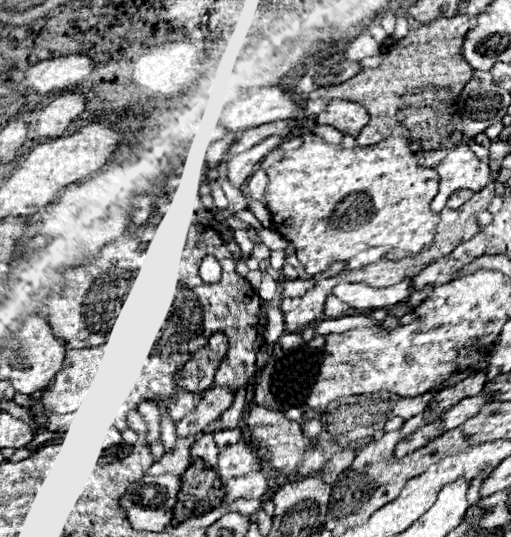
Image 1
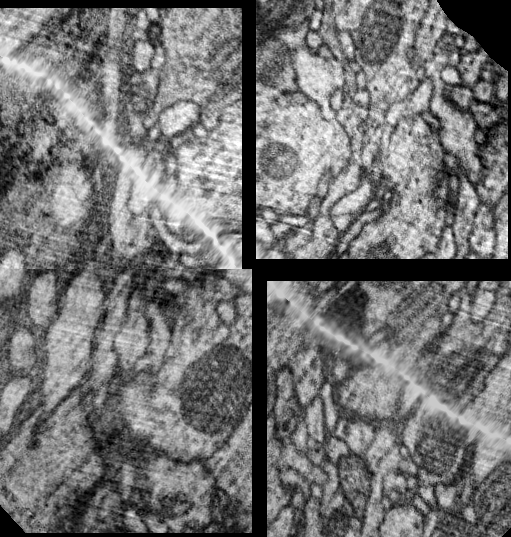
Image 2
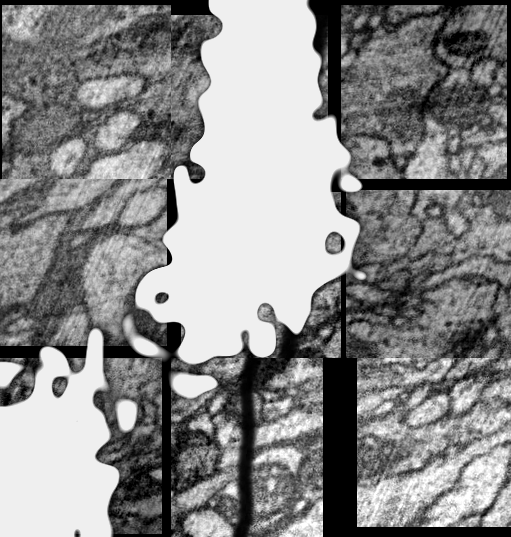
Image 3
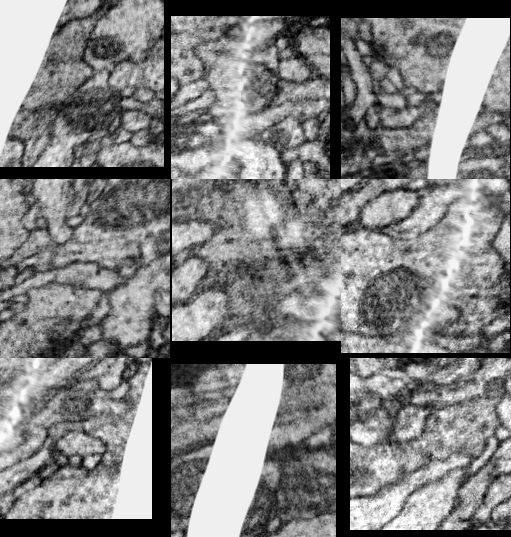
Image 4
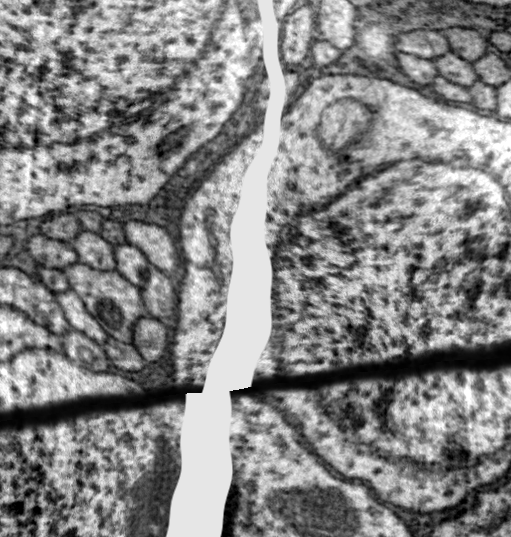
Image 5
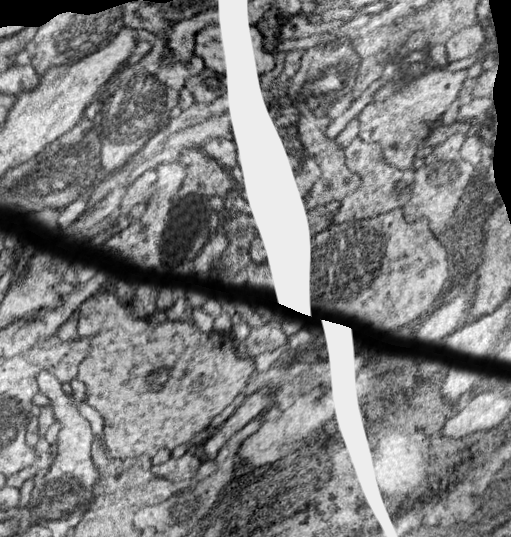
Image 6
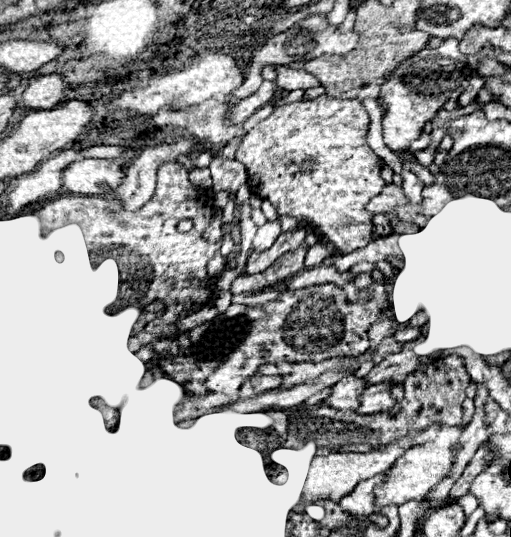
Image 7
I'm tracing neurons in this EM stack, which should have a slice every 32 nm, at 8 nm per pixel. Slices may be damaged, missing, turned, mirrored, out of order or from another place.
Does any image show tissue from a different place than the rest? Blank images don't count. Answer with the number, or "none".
5

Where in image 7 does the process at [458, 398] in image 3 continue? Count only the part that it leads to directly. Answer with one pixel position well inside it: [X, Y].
[378, 399]

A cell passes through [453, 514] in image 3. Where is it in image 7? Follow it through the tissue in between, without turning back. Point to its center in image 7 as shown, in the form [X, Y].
[421, 469]

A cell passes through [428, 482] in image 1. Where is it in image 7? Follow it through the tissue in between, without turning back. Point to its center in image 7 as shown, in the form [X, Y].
[312, 477]

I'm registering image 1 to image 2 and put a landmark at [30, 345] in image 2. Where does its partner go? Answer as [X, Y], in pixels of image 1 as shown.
[13, 146]

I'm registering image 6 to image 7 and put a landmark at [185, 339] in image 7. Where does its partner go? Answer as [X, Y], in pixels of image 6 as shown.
[220, 217]

